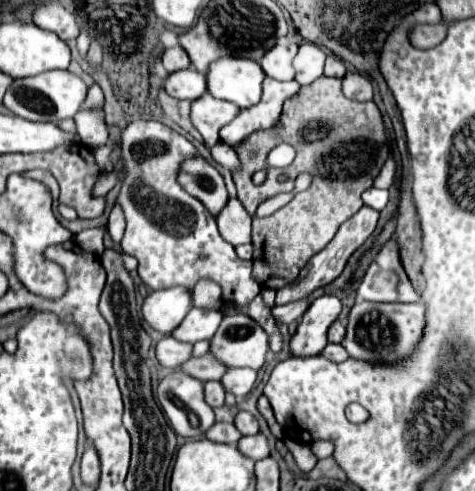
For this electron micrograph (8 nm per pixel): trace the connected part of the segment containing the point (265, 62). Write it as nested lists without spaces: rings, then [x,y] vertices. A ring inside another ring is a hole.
[[[277,43],[265,57],[259,61],[267,77],[273,77],[277,81],[291,81],[295,79],[295,69],[293,69],[293,57],[297,55],[299,45],[295,43]]]

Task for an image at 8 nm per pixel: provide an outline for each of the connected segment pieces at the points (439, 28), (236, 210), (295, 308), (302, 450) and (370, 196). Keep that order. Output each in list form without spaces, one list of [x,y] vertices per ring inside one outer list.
[[[417,25],[417,29],[411,31],[411,43],[419,49],[427,49],[427,47],[435,47],[439,45],[441,39],[445,39],[445,25]]]
[[[229,199],[225,209],[217,215],[219,233],[234,247],[251,243],[251,217],[239,199]]]
[[[299,299],[299,301],[293,301],[293,303],[287,303],[287,305],[275,305],[273,307],[273,317],[277,323],[291,323],[295,319],[299,319],[309,307],[309,299]]]
[[[285,439],[285,445],[287,445],[287,449],[293,453],[293,457],[295,457],[295,461],[297,461],[297,465],[299,465],[301,471],[309,473],[309,471],[315,467],[317,457],[311,453],[309,445],[297,443],[297,441],[293,441],[293,439]]]
[[[371,187],[363,193],[363,203],[367,207],[373,207],[377,211],[383,211],[385,205],[389,201],[389,191],[387,189],[377,189],[377,187]]]

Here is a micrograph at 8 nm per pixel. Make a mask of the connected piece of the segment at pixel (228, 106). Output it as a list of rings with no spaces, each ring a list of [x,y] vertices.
[[[203,95],[191,103],[191,121],[195,129],[201,133],[205,145],[211,149],[219,143],[219,131],[225,127],[233,117],[237,117],[241,109],[229,101],[215,99],[213,95]]]

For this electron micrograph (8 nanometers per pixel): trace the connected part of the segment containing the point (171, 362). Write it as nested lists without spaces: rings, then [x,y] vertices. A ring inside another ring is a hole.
[[[171,335],[163,337],[157,343],[157,359],[167,369],[179,369],[191,357],[191,353],[193,353],[191,343],[181,343]]]

